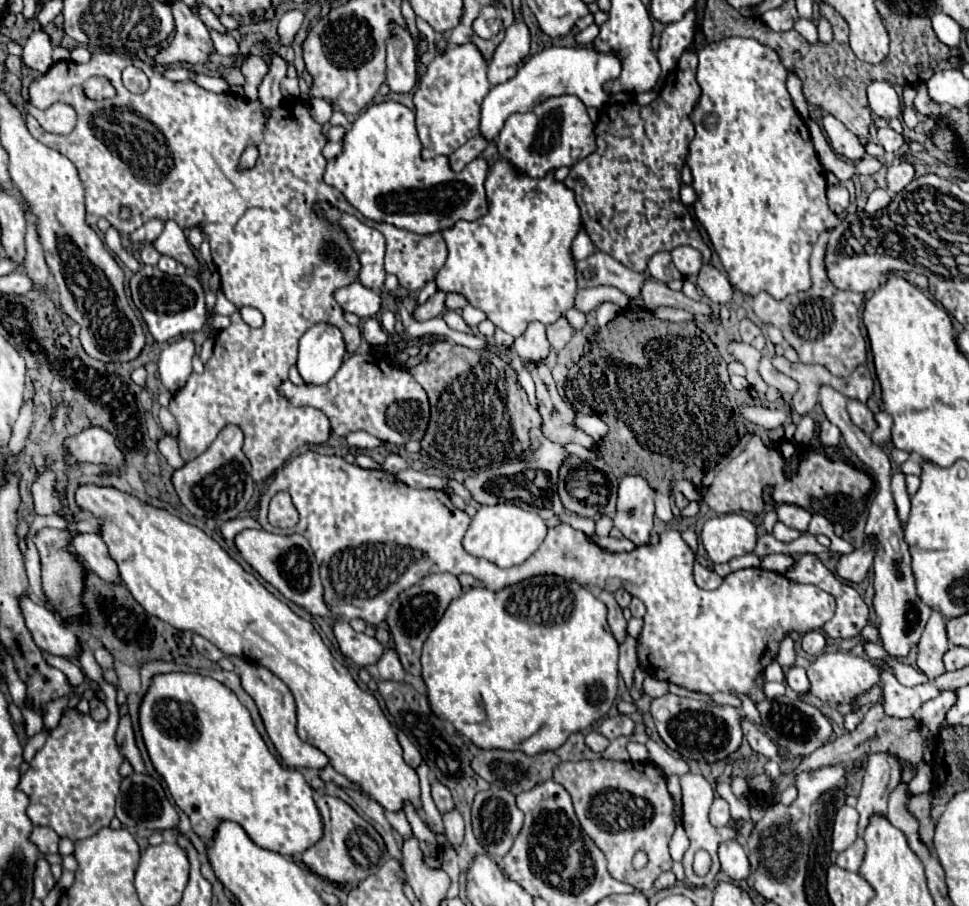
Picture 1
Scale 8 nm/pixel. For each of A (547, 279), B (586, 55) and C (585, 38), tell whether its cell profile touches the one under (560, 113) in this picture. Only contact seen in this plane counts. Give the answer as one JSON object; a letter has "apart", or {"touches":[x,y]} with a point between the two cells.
{"A":{"touches":[523,172]},"B":{"touches":[537,105]},"C":"apart"}

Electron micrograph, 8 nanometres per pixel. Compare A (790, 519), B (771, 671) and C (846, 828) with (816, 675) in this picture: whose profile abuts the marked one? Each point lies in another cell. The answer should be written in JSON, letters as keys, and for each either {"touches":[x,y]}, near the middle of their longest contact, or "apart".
{"A":"apart","B":"apart","C":"apart"}

